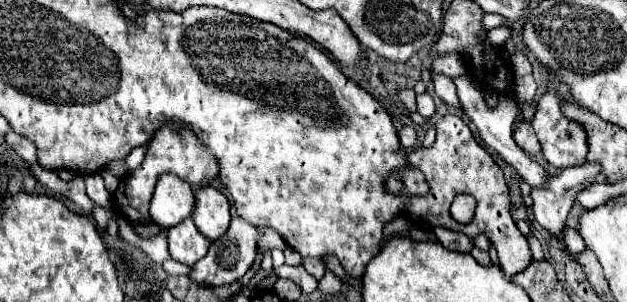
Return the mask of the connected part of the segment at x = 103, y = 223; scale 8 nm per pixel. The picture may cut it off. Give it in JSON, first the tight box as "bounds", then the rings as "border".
{"bounds":[93,206,111,232],"border":[[[97,206],[97,208],[93,210],[93,218],[95,218],[95,224],[97,224],[99,232],[105,232],[105,230],[107,230],[107,222],[109,222],[109,218],[111,218],[111,210]]]}

